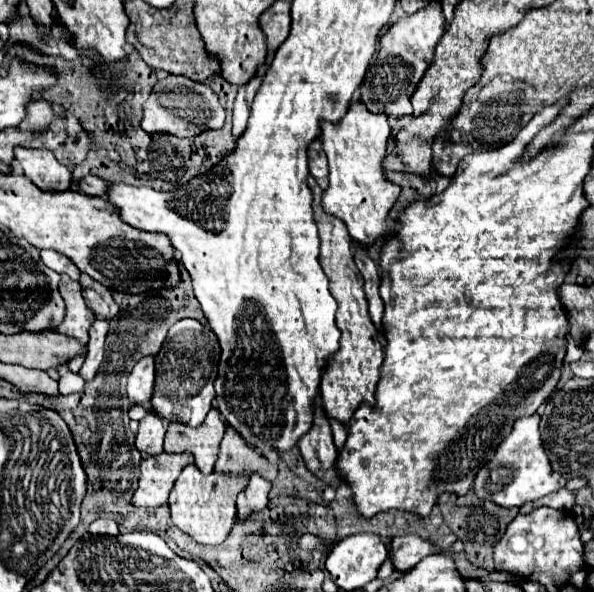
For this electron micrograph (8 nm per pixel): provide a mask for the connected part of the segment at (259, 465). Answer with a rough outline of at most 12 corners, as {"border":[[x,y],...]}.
{"border":[[227,426],[215,470],[233,476],[259,474],[269,482],[277,466],[245,446]]}

